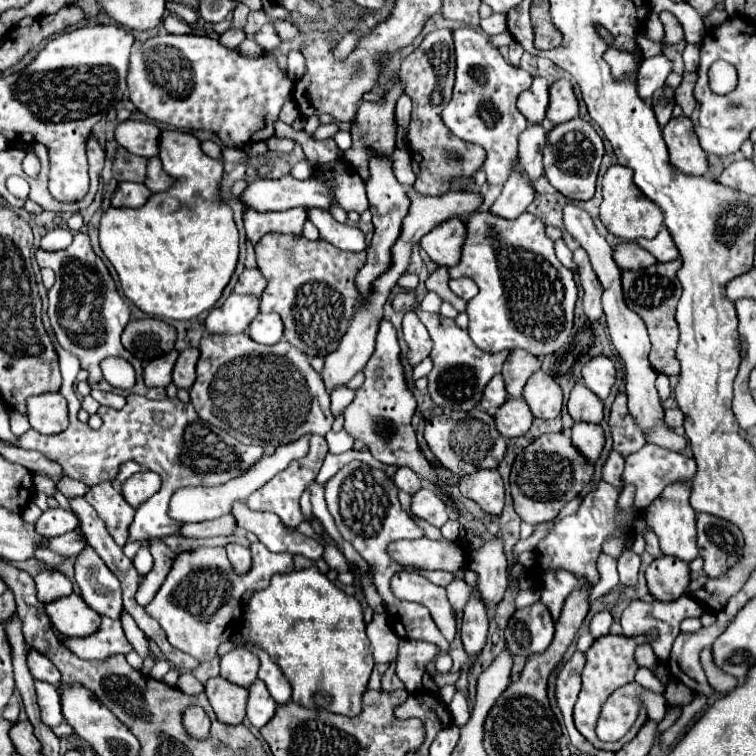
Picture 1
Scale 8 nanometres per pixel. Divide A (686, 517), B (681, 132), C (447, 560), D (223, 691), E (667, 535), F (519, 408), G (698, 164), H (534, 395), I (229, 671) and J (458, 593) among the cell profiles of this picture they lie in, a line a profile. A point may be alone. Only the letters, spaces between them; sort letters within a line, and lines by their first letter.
A E
B G
C
D
F
H
I
J

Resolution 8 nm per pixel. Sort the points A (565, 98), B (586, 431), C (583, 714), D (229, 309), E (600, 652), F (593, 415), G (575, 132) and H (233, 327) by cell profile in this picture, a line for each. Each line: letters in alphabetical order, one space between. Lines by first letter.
A
B
C E
D H
F
G

